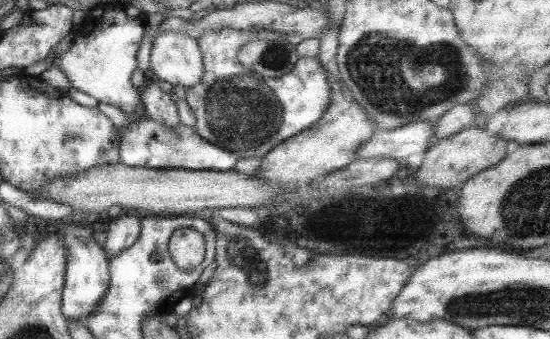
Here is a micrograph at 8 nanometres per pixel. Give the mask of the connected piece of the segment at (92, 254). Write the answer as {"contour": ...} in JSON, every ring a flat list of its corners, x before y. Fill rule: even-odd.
{"contour":[[57,233,57,235,59,238,63,238,63,242,67,242,67,248,71,250,63,311,65,311,69,320,77,318,86,321,103,305,103,300,111,286,111,256,108,254,106,247,103,248,94,237,84,242,74,235,61,233]]}

